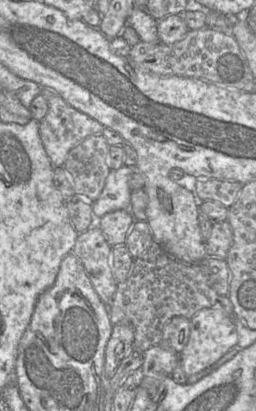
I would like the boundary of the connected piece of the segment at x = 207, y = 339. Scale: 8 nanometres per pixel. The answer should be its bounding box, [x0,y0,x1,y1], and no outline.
[178,308,238,377]

